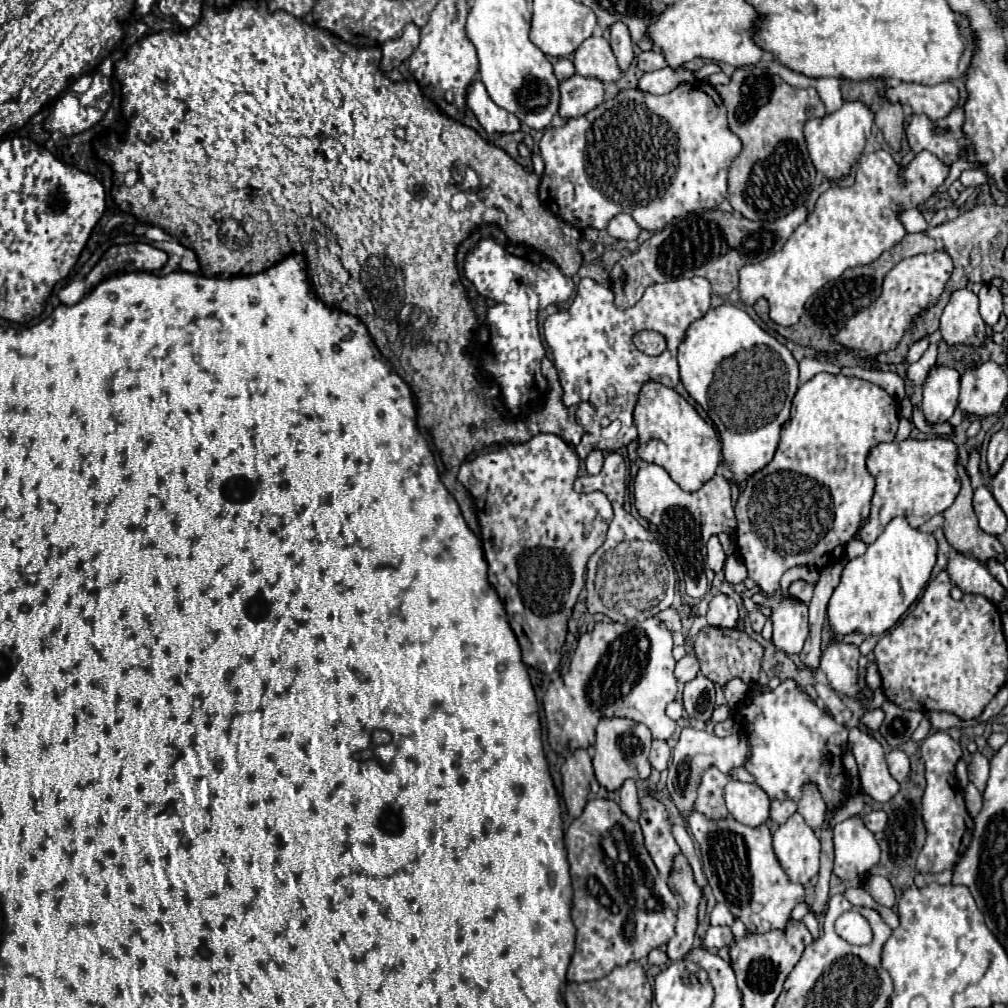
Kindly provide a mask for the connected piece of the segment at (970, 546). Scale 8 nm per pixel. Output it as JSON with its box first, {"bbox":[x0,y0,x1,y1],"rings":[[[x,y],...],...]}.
{"bbox":[943,466,1007,564],"rings":[[[959,466],[959,476],[961,476],[961,484],[963,484],[961,492],[959,492],[957,500],[953,502],[953,506],[943,512],[943,516],[945,516],[943,530],[945,530],[947,542],[951,544],[951,548],[955,552],[971,556],[983,564],[991,558],[1005,564],[1007,556],[1005,556],[1001,542],[997,540],[997,536],[981,532],[981,528],[977,524],[977,516],[971,506],[973,488],[969,484],[967,472],[961,466]]]}

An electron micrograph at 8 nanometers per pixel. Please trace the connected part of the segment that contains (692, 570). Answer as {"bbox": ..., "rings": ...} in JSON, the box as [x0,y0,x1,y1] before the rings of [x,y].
{"bbox":[635,464,735,598],"rings":[[[643,464],[635,476],[635,508],[641,518],[653,522],[661,536],[667,538],[669,546],[677,552],[677,558],[685,572],[685,586],[691,598],[703,598],[707,594],[707,578],[705,578],[705,556],[707,542],[713,534],[733,532],[735,530],[735,514],[731,504],[729,480],[723,476],[715,476],[697,492],[685,492],[677,482],[669,476],[669,472],[657,464]]]}

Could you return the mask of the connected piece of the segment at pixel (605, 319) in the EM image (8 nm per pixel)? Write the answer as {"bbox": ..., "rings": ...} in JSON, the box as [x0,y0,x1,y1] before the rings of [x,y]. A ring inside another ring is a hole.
{"bbox":[543,276,711,458],"rings":[[[693,276],[693,278],[679,278],[679,280],[671,280],[671,282],[663,282],[663,284],[653,284],[645,290],[643,298],[627,310],[619,310],[613,304],[613,290],[605,284],[597,284],[595,280],[583,278],[577,286],[577,294],[573,298],[573,302],[569,304],[567,310],[555,312],[551,316],[547,316],[545,324],[543,324],[543,336],[547,346],[553,352],[553,364],[559,372],[559,382],[563,388],[563,404],[575,406],[581,400],[589,400],[595,410],[597,410],[597,420],[599,424],[605,428],[609,426],[615,418],[621,420],[621,430],[615,438],[607,440],[601,436],[593,436],[593,434],[583,434],[579,446],[577,446],[577,454],[579,458],[587,458],[587,454],[593,448],[599,448],[603,452],[615,452],[621,446],[627,446],[629,442],[633,442],[637,438],[637,428],[633,424],[633,408],[637,404],[639,398],[639,390],[645,382],[661,382],[667,388],[675,388],[679,384],[679,364],[677,364],[677,348],[679,344],[685,340],[685,332],[687,328],[699,320],[701,316],[705,316],[705,312],[709,310],[709,302],[711,302],[711,284],[705,278]],[[643,330],[653,330],[659,332],[665,340],[667,340],[667,348],[663,354],[659,356],[645,356],[641,350],[637,350],[637,346],[633,344],[633,336],[643,332]]]}

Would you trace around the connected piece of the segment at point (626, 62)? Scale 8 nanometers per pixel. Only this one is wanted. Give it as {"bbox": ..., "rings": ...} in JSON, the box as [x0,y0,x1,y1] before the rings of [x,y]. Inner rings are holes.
{"bbox":[609,22,633,72],"rings":[[[617,22],[613,24],[611,28],[611,38],[609,38],[609,44],[611,44],[611,50],[617,58],[617,64],[623,72],[627,72],[627,68],[631,66],[633,62],[633,44],[631,44],[631,38],[629,38],[629,30],[625,28],[625,24]]]}

